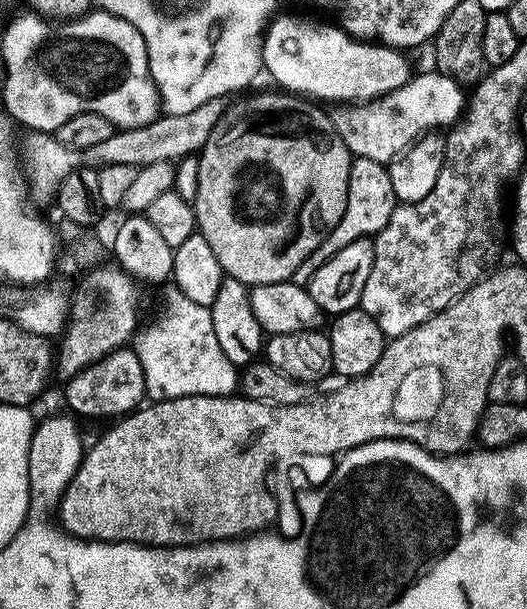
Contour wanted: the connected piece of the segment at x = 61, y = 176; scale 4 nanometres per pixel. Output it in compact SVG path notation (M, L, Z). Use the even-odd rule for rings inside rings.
M223 99L211 100L204 102L202 106L198 106L198 110L191 111L190 114L170 116L161 115L159 118L151 120L149 124L143 124L141 128L126 128L123 130L113 131L110 138L106 138L106 142L102 142L99 146L90 146L90 150L75 152L66 146L62 146L57 142L55 135L52 134L36 134L31 138L28 144L28 152L32 155L32 176L36 179L36 192L44 200L51 201L55 197L60 184L66 178L66 174L76 171L77 168L95 168L99 169L106 164L125 164L126 166L134 166L137 170L150 166L150 162L166 162L181 160L184 156L194 156L203 148L204 143L210 138L212 127L220 121L220 115L224 113L226 107Z

